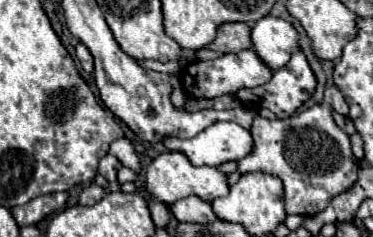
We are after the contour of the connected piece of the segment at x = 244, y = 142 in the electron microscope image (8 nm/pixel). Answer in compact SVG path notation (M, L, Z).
M215 122L189 140L169 136L163 144L167 150L185 152L195 166L219 166L245 158L253 148L253 138L249 130L235 122Z

